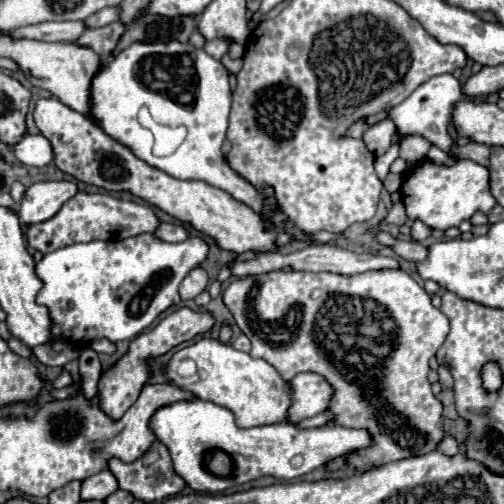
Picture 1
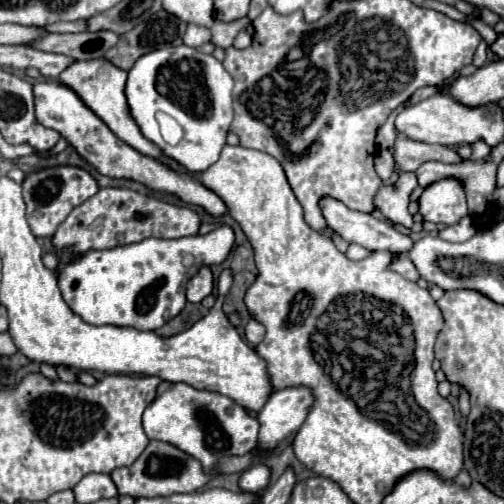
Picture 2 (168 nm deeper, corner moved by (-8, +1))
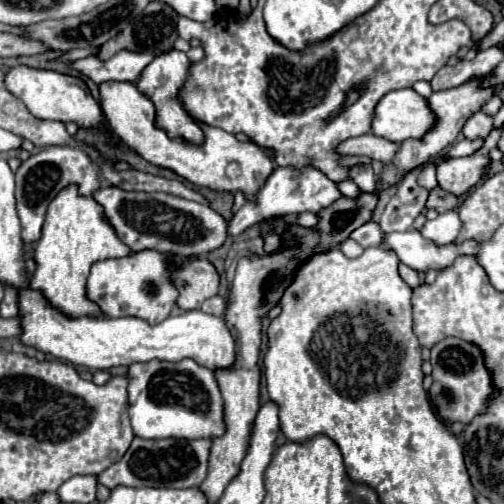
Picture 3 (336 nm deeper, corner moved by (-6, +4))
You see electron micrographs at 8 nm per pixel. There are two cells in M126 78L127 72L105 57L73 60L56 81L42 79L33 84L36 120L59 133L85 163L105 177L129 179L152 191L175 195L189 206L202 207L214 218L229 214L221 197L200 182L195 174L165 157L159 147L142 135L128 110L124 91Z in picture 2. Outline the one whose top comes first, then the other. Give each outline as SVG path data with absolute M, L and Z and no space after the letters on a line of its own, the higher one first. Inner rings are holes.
M99 57L98 59L89 61L73 60L72 63L68 65L67 69L64 69L64 72L60 73L56 81L72 89L72 91L80 97L84 105L87 105L98 118L102 119L102 121L108 125L108 128L111 129L112 133L122 139L124 143L130 145L130 147L133 147L136 151L148 155L148 157L154 157L154 159L163 161L171 169L183 171L183 167L181 167L179 163L169 159L169 157L165 157L159 147L156 147L151 141L148 141L148 139L142 135L136 122L132 120L124 91L126 78L126 71L119 69L119 67L116 67L116 65L112 64L105 57Z
M42 79L33 84L36 120L49 129L54 129L61 138L68 142L76 151L76 154L98 173L114 179L129 179L142 183L152 191L175 195L189 206L202 207L208 215L220 218L229 214L228 207L221 197L208 189L195 174L186 170L177 171L171 169L166 163L154 157L148 157L127 145L112 133L108 125L98 118L87 105L84 105L80 97L69 89L67 85L61 85L57 81Z

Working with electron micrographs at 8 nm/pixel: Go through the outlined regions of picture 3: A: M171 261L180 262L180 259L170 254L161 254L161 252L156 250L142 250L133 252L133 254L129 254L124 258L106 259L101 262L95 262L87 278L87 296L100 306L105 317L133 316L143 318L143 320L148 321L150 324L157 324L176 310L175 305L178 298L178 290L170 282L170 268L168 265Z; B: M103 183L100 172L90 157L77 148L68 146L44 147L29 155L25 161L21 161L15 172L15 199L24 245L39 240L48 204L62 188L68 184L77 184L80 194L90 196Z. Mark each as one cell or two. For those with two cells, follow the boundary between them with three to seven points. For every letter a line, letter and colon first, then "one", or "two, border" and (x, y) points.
A: one
B: one

